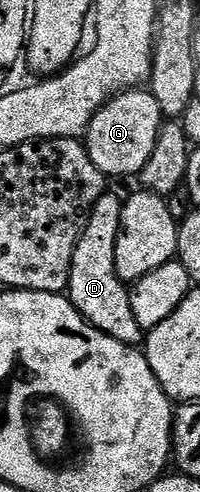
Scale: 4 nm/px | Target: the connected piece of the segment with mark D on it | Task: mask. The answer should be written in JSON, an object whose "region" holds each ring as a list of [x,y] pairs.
{"region":[[[107,191],[97,201],[93,216],[82,231],[73,256],[67,296],[69,302],[81,312],[82,317],[96,329],[103,331],[103,335],[111,335],[111,339],[119,339],[119,343],[137,347],[144,342],[147,333],[135,320],[135,311],[131,311],[129,289],[126,282],[121,281],[115,269],[122,204],[122,198],[117,198],[113,191]]]}

